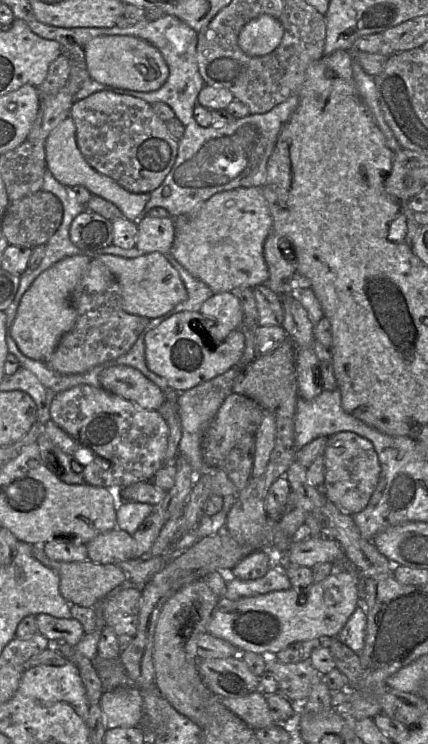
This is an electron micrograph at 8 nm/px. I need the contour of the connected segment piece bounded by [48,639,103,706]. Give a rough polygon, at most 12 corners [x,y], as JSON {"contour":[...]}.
{"contour":[[48,639],[78,670],[90,705],[99,705],[103,685],[90,659],[74,646]]}

